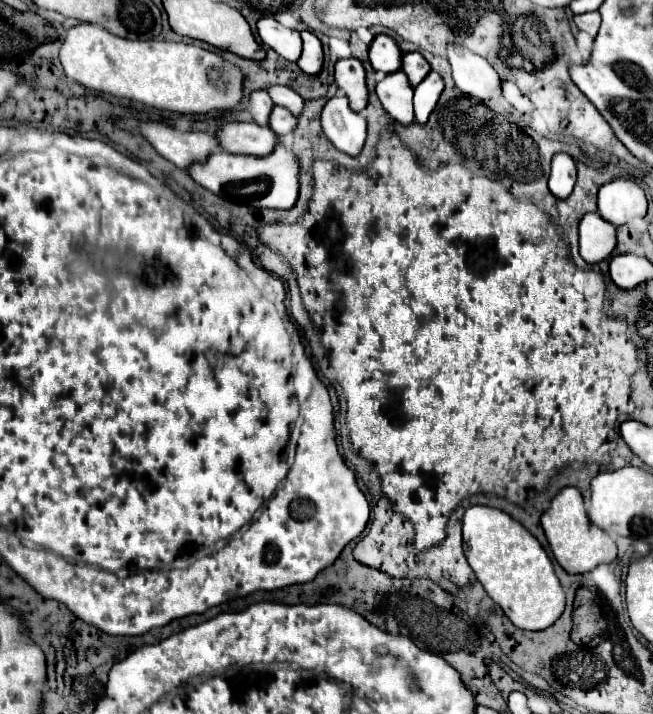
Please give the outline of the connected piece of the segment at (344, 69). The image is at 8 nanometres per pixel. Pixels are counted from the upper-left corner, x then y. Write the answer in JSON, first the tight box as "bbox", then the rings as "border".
{"bbox":[334,58,368,112],"border":[[[348,58],[348,60],[338,60],[334,68],[334,80],[336,86],[348,96],[352,110],[360,112],[366,108],[368,102],[368,90],[366,90],[366,72],[360,60]]]}

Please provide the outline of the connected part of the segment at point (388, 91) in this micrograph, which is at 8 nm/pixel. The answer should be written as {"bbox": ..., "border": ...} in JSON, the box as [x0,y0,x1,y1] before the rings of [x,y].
{"bbox":[376,72,414,124],"border":[[[392,72],[384,76],[376,84],[376,94],[382,104],[382,108],[400,124],[412,124],[414,112],[412,112],[412,88],[408,84],[408,78],[400,72]]]}

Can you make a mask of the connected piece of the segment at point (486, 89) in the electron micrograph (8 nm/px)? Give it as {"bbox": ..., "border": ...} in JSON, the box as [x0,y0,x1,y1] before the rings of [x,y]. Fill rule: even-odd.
{"bbox":[448,46,502,100],"border":[[[450,46],[448,62],[452,66],[452,78],[458,90],[466,96],[490,100],[494,94],[500,92],[502,80],[492,70],[492,66],[478,54],[472,54],[462,46]]]}

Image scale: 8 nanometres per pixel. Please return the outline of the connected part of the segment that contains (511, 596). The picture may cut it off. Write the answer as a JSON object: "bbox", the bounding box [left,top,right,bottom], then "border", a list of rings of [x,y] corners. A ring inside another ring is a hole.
{"bbox":[462,506,564,630],"border":[[[470,506],[462,520],[464,554],[488,596],[522,630],[546,630],[564,612],[564,590],[540,542],[510,514],[490,506]]]}

